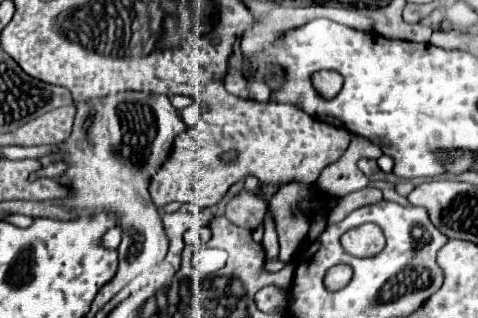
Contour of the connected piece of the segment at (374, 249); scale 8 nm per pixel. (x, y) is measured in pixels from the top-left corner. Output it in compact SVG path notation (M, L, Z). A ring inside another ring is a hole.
M374 223L358 225L344 233L344 251L356 257L378 255L384 249L384 245L386 245L384 233Z

